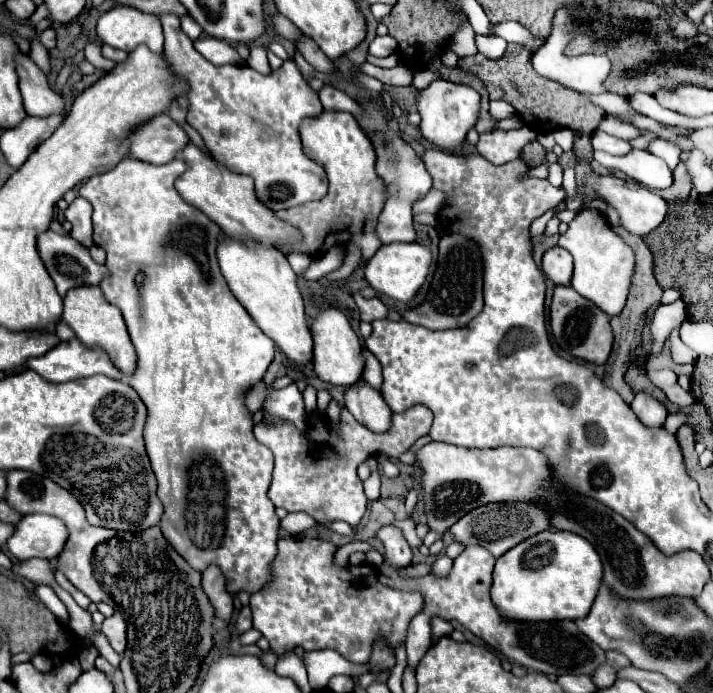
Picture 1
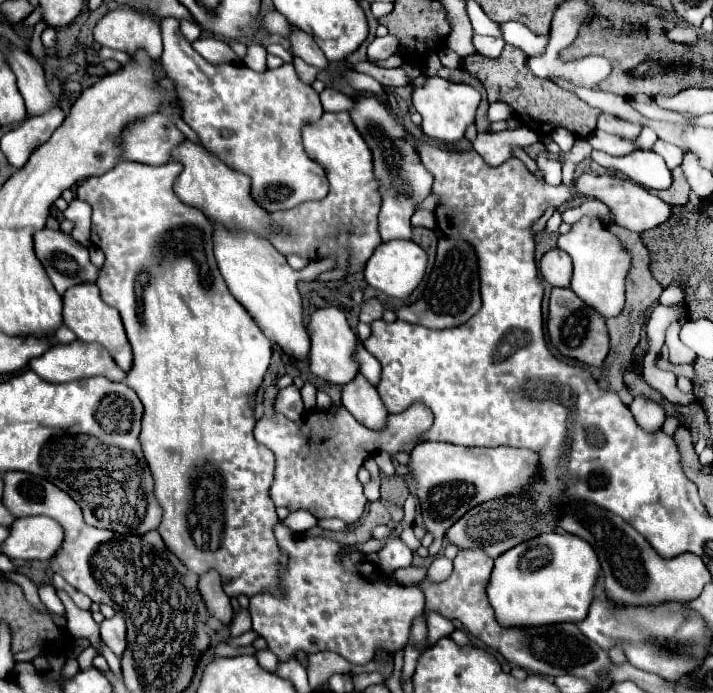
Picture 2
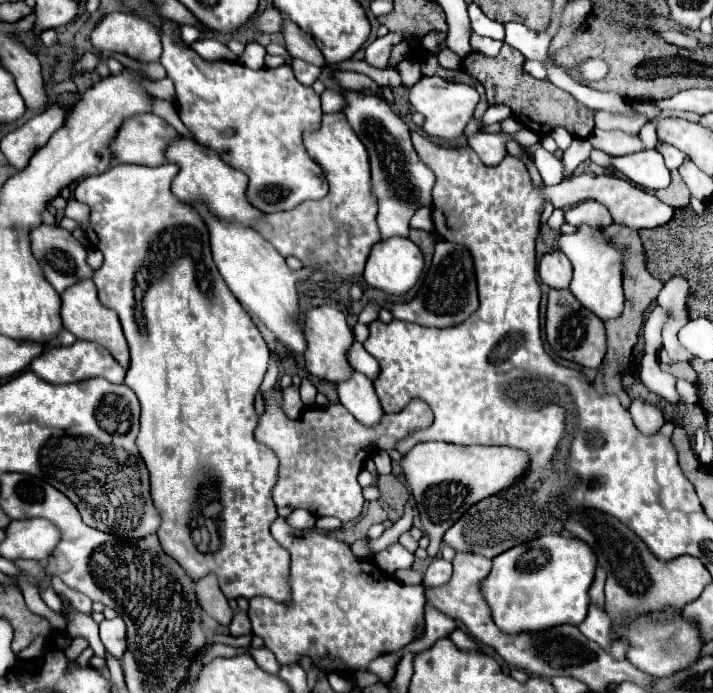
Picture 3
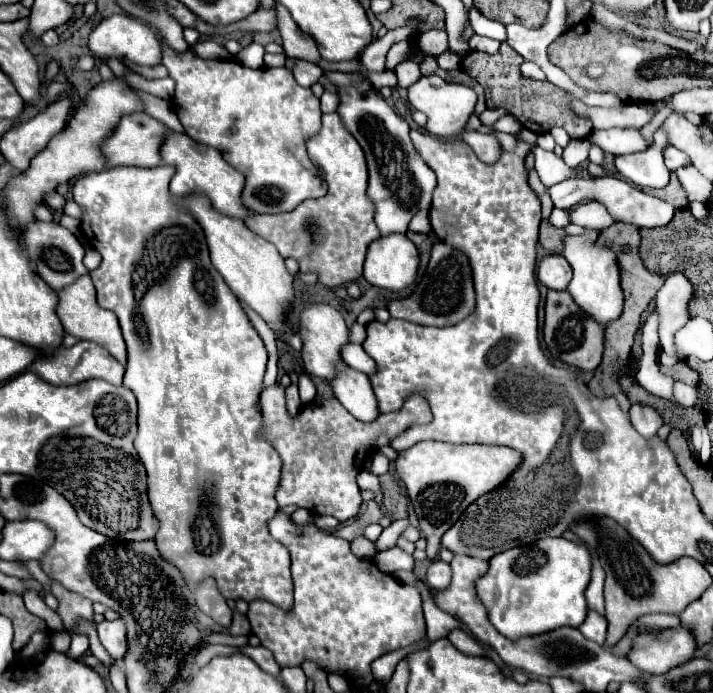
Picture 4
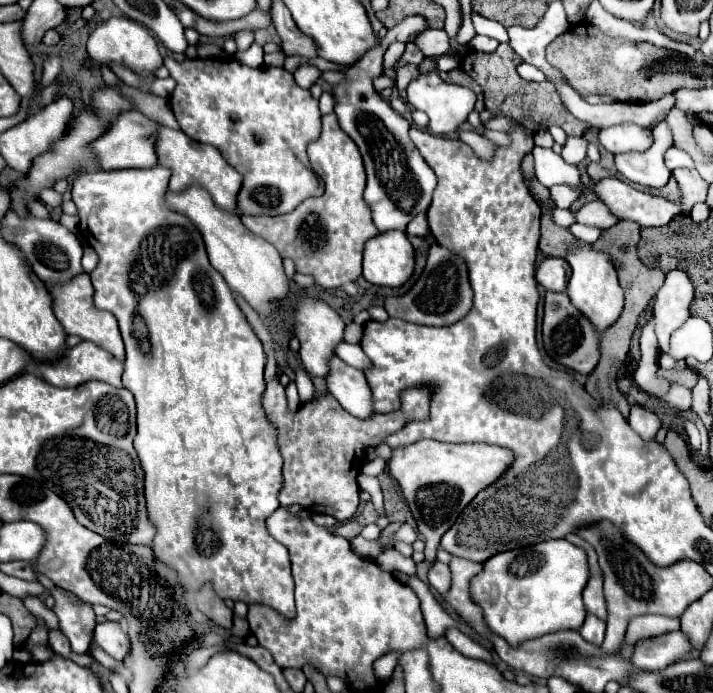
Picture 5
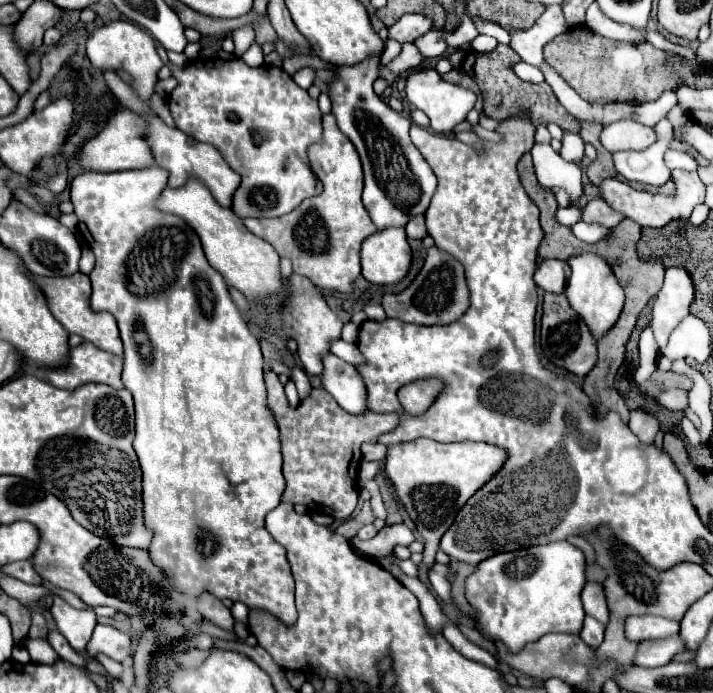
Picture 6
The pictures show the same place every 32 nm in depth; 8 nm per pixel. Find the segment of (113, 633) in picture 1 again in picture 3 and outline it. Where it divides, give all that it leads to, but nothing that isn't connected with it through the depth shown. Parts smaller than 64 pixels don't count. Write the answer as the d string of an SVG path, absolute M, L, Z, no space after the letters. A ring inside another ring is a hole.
M116 616L114 620L102 620L100 622L100 640L106 646L106 650L114 656L114 658L122 658L122 654L126 652L126 626L124 620L120 616Z

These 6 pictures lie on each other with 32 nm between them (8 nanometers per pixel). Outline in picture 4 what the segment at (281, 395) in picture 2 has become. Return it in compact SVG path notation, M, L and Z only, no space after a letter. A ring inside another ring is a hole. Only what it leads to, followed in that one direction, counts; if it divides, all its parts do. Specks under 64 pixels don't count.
M290 384L290 386L286 388L286 408L288 408L288 412L290 412L292 416L302 408L302 402L300 402L300 398L298 398L298 392L296 392L296 384Z

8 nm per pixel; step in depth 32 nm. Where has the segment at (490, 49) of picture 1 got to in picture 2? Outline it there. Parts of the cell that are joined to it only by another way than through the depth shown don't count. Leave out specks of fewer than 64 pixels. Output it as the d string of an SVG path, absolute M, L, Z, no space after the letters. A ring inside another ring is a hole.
M474 34L472 42L474 42L476 52L480 52L480 54L484 54L488 58L498 58L504 44L506 44L502 38L486 38L486 36L478 36L478 34Z

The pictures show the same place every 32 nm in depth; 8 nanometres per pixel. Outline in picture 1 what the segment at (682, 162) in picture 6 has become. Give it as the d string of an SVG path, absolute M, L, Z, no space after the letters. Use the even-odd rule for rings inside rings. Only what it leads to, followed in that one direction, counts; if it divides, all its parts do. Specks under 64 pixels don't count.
M654 140L650 146L648 146L648 152L652 152L652 154L656 154L656 156L660 156L662 160L666 160L666 164L670 166L670 170L674 170L678 164L680 164L680 154L682 154L682 150L678 148L678 146L674 146L674 144L670 144L670 142L666 142L666 140Z

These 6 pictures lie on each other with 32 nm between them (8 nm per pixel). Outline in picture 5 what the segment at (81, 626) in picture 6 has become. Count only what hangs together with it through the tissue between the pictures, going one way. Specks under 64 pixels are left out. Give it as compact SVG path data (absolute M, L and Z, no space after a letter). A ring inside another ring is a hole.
M52 590L52 598L54 598L54 614L58 616L60 622L60 632L70 640L72 650L76 654L84 654L88 652L90 640L92 640L92 632L96 626L96 614L92 610L90 604L72 604L62 590Z

